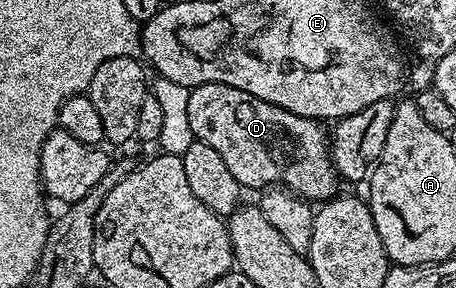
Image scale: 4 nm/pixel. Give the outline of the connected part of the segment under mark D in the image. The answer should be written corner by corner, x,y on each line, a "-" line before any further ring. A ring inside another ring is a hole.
221,83
191,88
188,100
193,136
222,156
241,188
279,185
309,201
327,201
337,194
338,174
332,164
330,135
320,128
321,120
298,117
254,97
254,93

